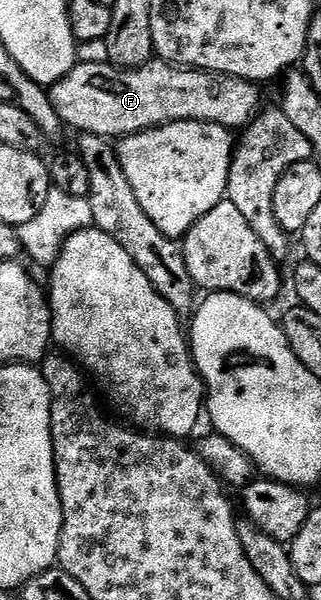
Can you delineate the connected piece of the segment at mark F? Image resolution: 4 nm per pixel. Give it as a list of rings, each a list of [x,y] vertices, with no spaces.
[[[151,61],[142,67],[122,70],[110,63],[88,65],[77,62],[61,81],[49,88],[52,105],[67,128],[75,127],[75,132],[102,135],[111,141],[121,140],[127,135],[139,135],[141,131],[151,131],[154,127],[163,127],[180,121],[215,123],[227,129],[245,129],[259,118],[263,110],[262,91],[263,88],[259,84],[249,83],[247,79],[183,69],[174,66],[173,63],[161,61]]]

